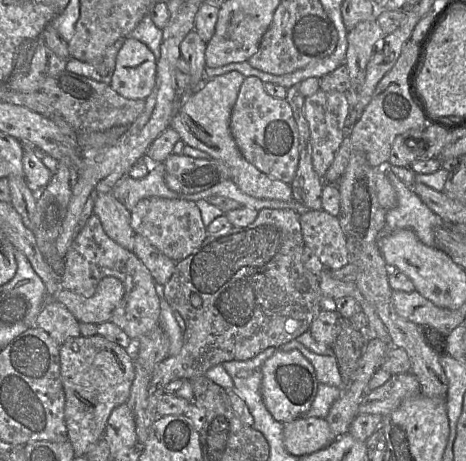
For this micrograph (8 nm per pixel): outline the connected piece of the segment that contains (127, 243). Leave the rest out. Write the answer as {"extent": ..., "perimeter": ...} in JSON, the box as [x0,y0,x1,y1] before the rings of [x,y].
{"extent":[93,192,136,252],"perimeter":[[[112,192],[97,197],[93,214],[99,217],[105,233],[113,241],[133,252],[136,233],[131,227],[131,212]]]}

